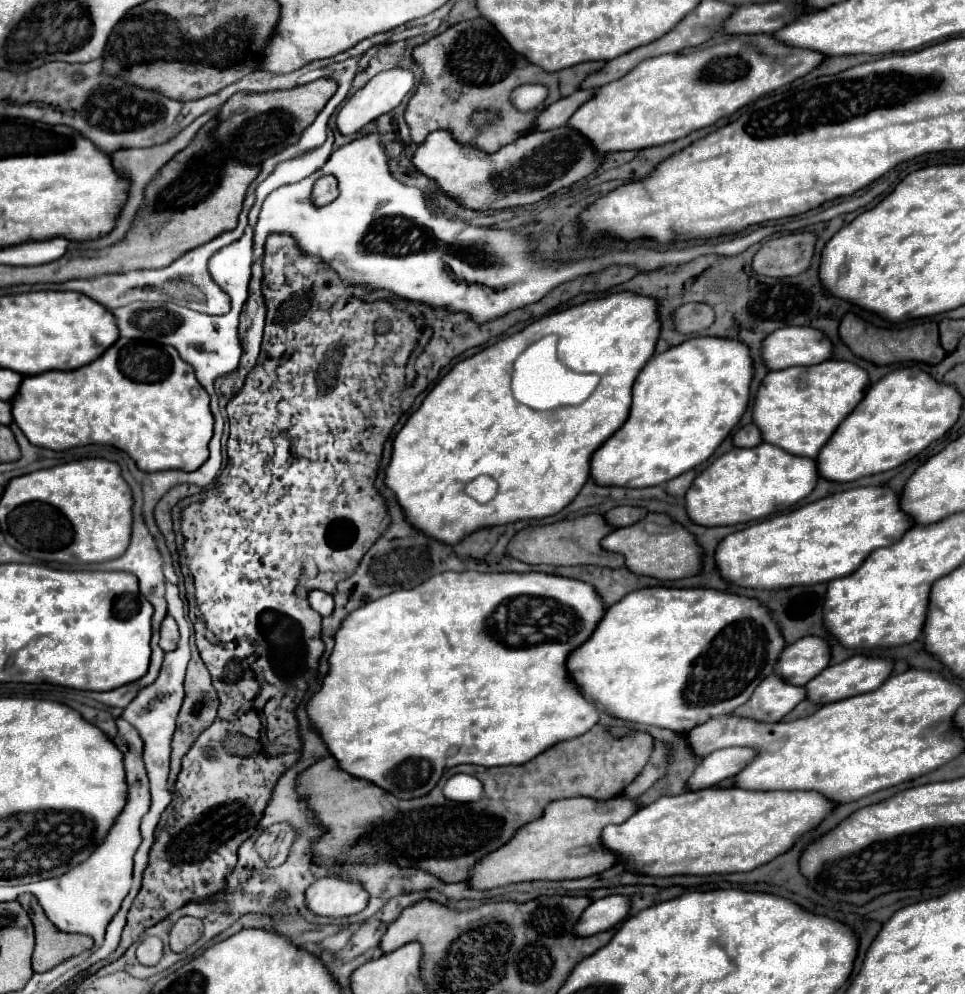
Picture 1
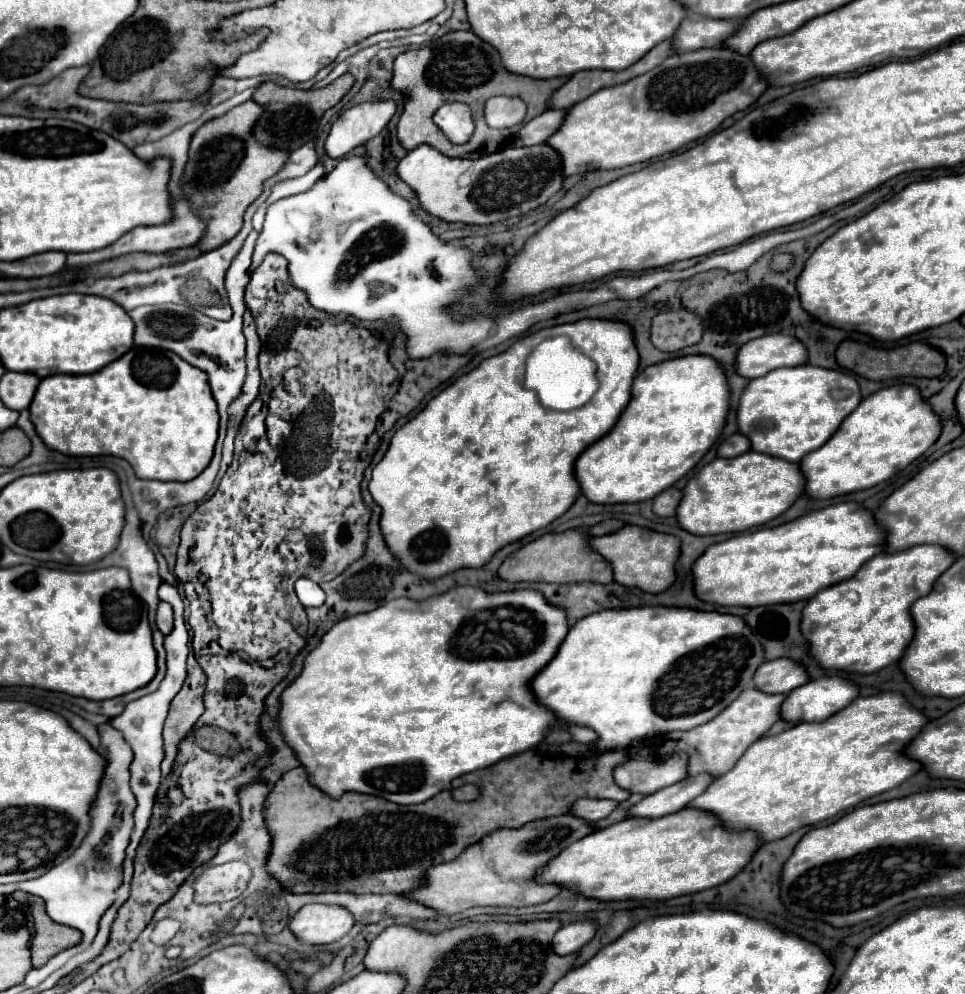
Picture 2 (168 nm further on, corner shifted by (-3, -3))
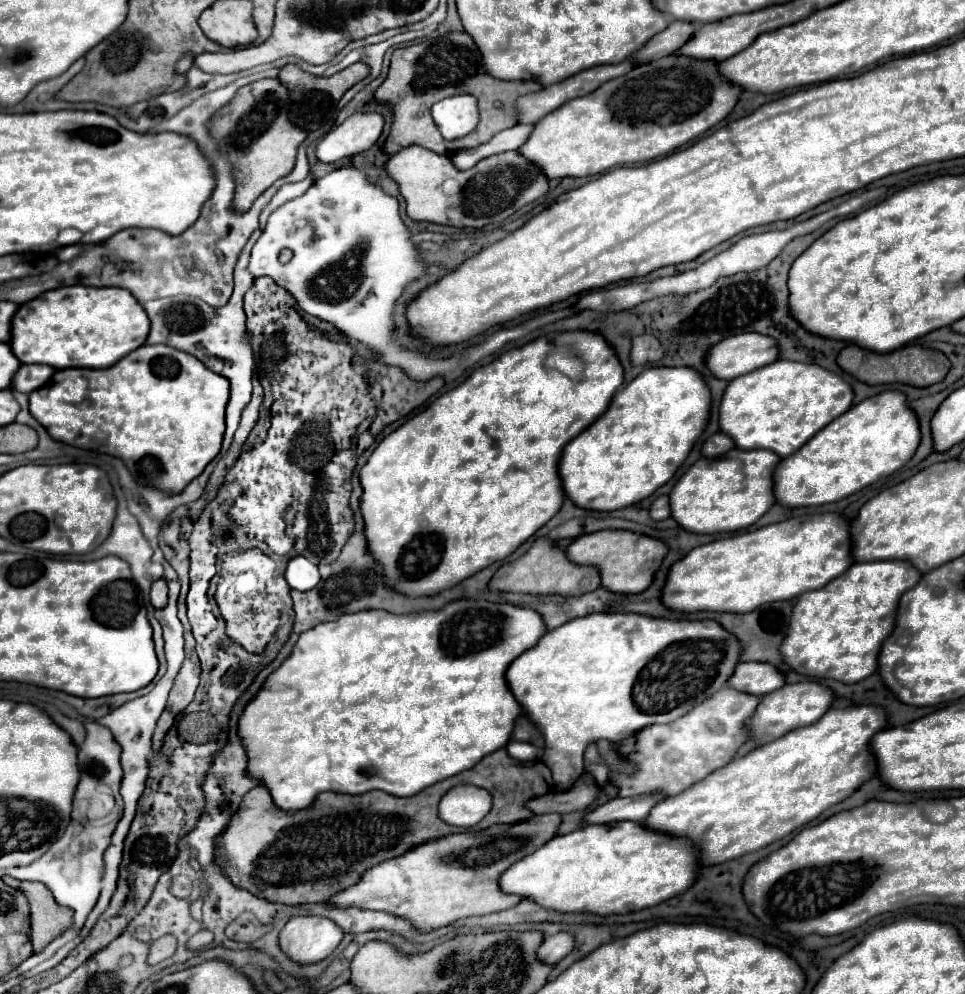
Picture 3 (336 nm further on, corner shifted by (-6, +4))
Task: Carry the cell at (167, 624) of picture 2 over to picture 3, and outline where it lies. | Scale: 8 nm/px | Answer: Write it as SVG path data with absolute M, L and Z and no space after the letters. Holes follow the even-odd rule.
M159 578L151 586L151 604L155 608L165 608L167 606L167 580Z

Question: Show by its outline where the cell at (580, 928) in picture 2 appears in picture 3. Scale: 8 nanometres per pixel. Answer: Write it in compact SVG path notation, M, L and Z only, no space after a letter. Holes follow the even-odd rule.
M559 932L555 936L547 936L537 950L537 958L545 964L557 964L573 950L573 936L567 932Z

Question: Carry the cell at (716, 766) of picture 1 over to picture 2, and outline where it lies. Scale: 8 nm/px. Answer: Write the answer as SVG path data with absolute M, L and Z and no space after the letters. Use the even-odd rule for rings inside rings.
M700 773L686 777L670 787L664 787L652 795L646 795L638 805L632 807L632 817L662 817L684 809L692 799L700 795L716 777L710 773Z

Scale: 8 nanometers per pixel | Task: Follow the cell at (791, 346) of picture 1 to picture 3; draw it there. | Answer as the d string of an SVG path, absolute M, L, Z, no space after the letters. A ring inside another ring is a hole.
M745 332L711 346L705 354L705 364L715 378L733 380L735 376L743 376L755 368L775 362L777 356L779 350L773 338L757 332Z

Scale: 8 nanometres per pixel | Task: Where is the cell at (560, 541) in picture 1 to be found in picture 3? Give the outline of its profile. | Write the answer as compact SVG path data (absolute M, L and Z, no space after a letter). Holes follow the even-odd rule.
M537 538L527 554L523 554L513 564L501 566L489 588L501 592L523 592L523 594L561 594L561 596L583 596L599 588L599 572L591 566L571 564L561 548L555 548L549 538Z

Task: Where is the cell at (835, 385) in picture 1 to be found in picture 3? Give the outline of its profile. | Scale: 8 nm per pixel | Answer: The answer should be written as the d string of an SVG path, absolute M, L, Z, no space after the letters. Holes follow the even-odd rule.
M775 360L775 364L771 362L763 368L757 368L755 372L743 374L729 382L719 406L719 430L727 434L735 442L735 448L739 450L765 448L775 452L779 458L787 458L789 454L799 450L807 440L811 440L821 428L825 428L829 422L839 418L843 412L847 412L851 402L853 402L853 390L837 374L831 374L815 364Z

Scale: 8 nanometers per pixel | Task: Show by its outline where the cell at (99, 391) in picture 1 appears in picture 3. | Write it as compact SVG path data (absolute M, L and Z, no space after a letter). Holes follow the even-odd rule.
M145 344L105 370L57 370L43 388L29 394L29 408L33 418L51 434L53 440L121 458L137 484L159 488L167 494L183 492L185 486L197 478L219 454L225 434L227 402L229 382L223 376L211 372L193 356L165 344Z

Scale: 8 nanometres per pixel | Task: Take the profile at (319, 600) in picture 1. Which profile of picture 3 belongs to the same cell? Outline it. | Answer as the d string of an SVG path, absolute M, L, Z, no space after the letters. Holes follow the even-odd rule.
M295 556L289 560L285 570L285 580L295 590L311 590L319 582L319 570L313 562L303 556Z

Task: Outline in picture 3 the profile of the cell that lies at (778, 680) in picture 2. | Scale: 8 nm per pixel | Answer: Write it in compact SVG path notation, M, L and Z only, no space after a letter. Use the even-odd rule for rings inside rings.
M743 662L735 666L735 672L727 680L727 686L751 696L765 696L785 684L781 672L775 666L763 662Z

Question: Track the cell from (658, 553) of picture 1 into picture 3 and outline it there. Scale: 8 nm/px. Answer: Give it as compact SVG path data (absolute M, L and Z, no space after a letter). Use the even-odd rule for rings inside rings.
M601 530L575 538L565 548L565 554L573 564L597 568L601 574L601 586L605 590L613 594L639 594L651 584L655 570L661 566L667 554L667 544L629 530Z

